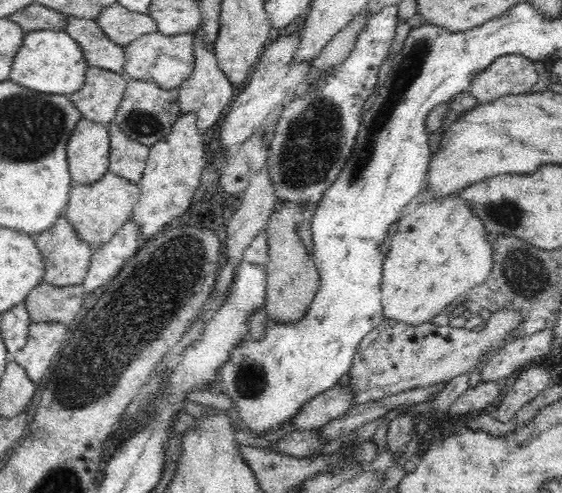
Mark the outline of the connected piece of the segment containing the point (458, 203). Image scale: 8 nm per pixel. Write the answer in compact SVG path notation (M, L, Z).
M459 194L424 199L417 208L401 216L397 224L397 232L386 243L382 266L381 303L385 318L419 326L444 313L447 306L460 301L473 286L483 284L489 278L493 268L493 248L487 239L490 232L485 229L483 220L473 215L469 201Z

